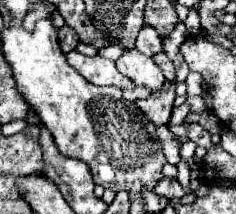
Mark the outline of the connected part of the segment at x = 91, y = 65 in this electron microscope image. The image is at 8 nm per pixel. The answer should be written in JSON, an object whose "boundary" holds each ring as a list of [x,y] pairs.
{"boundary":[[[78,51],[66,53],[66,59],[82,77],[86,77],[94,85],[114,85],[120,89],[134,87],[134,83],[128,77],[124,77],[116,69],[114,61],[110,61],[110,59],[104,59],[100,55],[86,57],[86,55],[80,55]]]}

